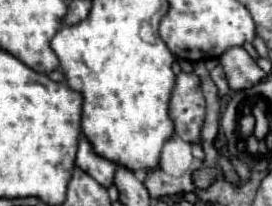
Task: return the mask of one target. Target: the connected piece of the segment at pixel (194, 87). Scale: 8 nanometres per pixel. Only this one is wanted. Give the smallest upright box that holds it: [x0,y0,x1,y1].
[169,72,205,144]

